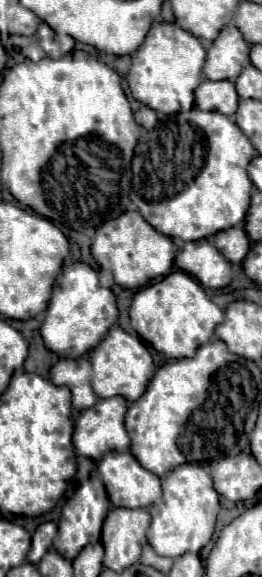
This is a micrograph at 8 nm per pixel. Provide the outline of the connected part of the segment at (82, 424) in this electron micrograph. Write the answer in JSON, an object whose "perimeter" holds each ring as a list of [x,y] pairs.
{"perimeter":[[[108,397],[108,399],[98,399],[98,403],[90,409],[84,409],[76,421],[74,427],[74,447],[78,455],[90,457],[94,461],[100,461],[100,457],[108,451],[128,451],[130,447],[130,437],[124,429],[124,415],[128,411],[128,403],[124,397]]]}

